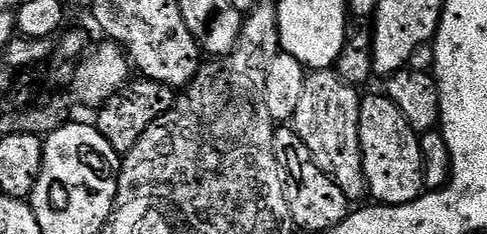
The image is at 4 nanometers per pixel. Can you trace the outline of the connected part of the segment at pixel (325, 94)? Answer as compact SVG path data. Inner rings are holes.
M335 70L314 71L307 76L305 91L294 116L295 131L311 153L314 163L341 187L349 201L365 198L366 195L359 141L361 100L361 92L343 82Z

